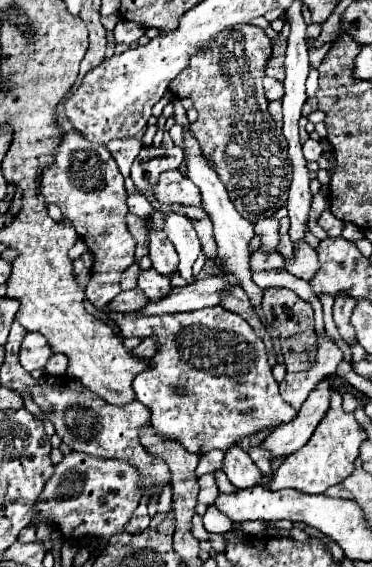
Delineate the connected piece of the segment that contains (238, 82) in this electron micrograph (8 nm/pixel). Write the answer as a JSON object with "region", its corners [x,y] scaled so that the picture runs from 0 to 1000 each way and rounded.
{"region":[[[677,42],[624,46],[565,74],[565,88],[522,95],[500,123],[457,145],[468,169],[522,180],[532,212],[511,222],[511,233],[532,247],[543,268],[559,272],[559,282],[581,293],[581,307],[608,328],[629,363],[677,395],[758,367],[780,332],[769,243],[758,243],[758,229],[720,198],[720,176],[704,152],[726,95],[731,74],[704,49]]]}

